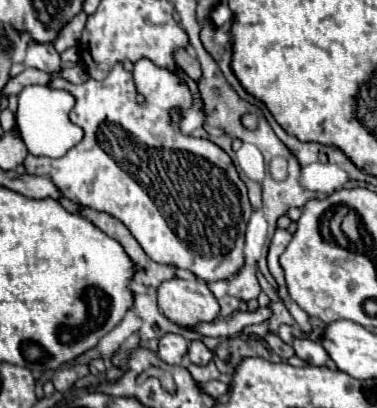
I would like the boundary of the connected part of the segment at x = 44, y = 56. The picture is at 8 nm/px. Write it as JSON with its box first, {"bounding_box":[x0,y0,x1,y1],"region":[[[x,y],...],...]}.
{"bounding_box":[25,39,61,73],"region":[[[29,39],[25,67],[35,67],[35,69],[41,69],[47,73],[57,73],[61,69],[61,59],[51,43],[43,45],[39,41]]]}

